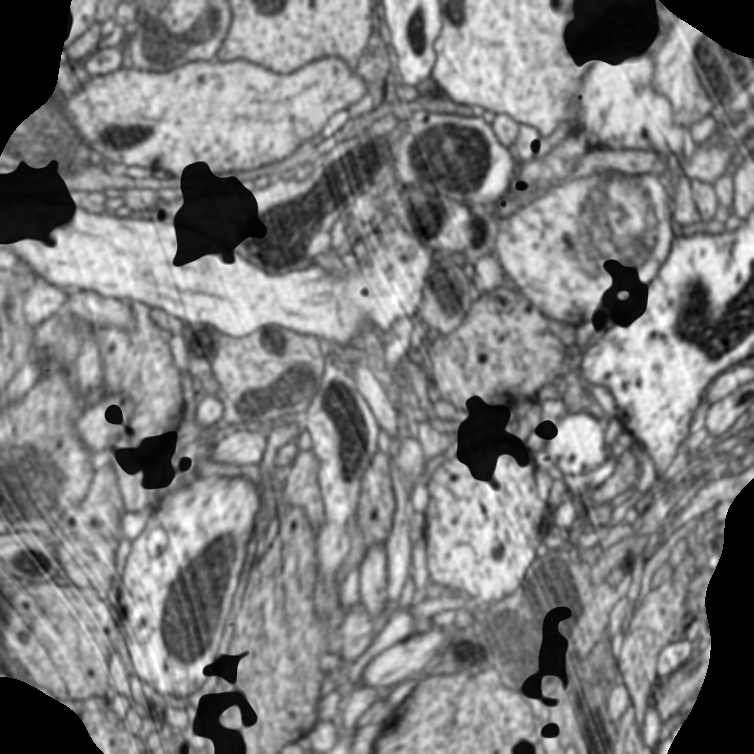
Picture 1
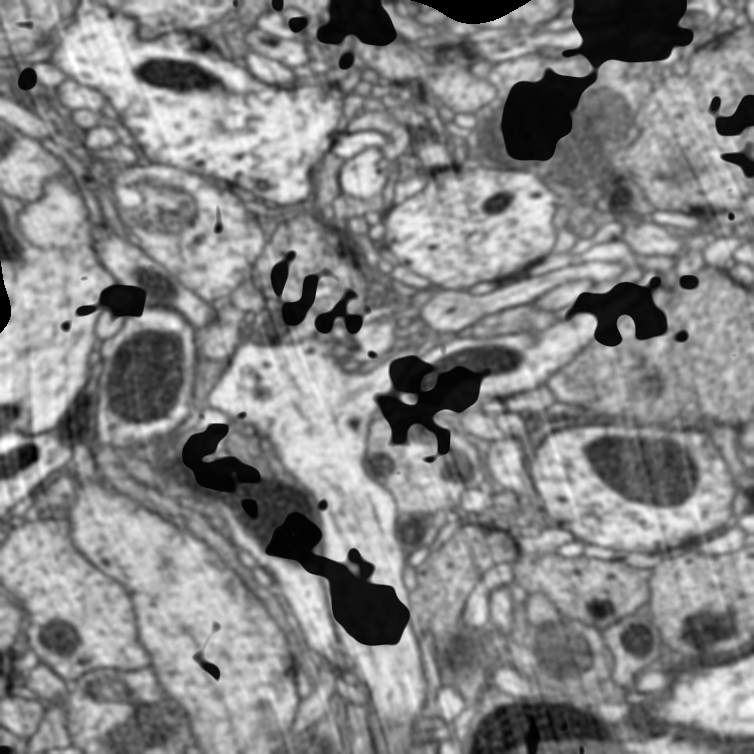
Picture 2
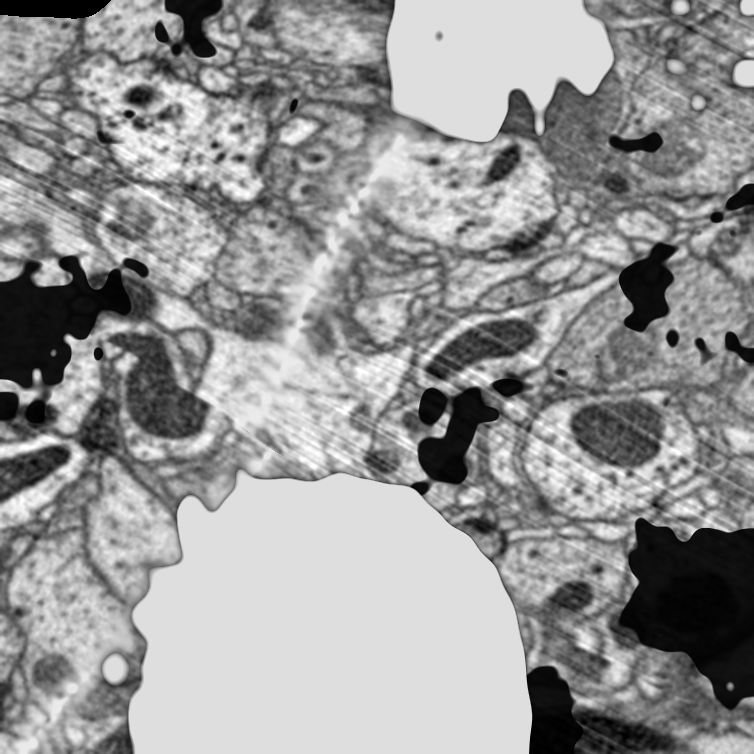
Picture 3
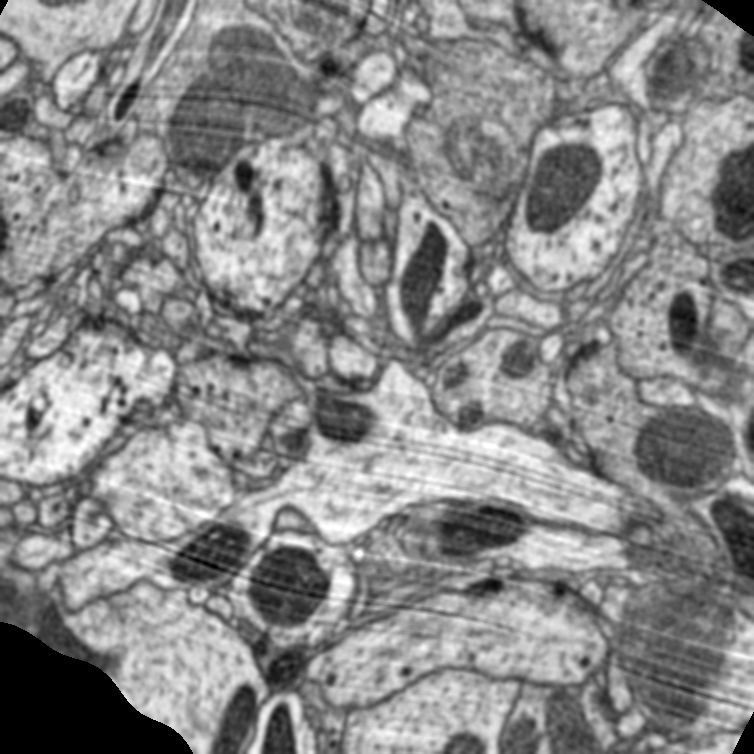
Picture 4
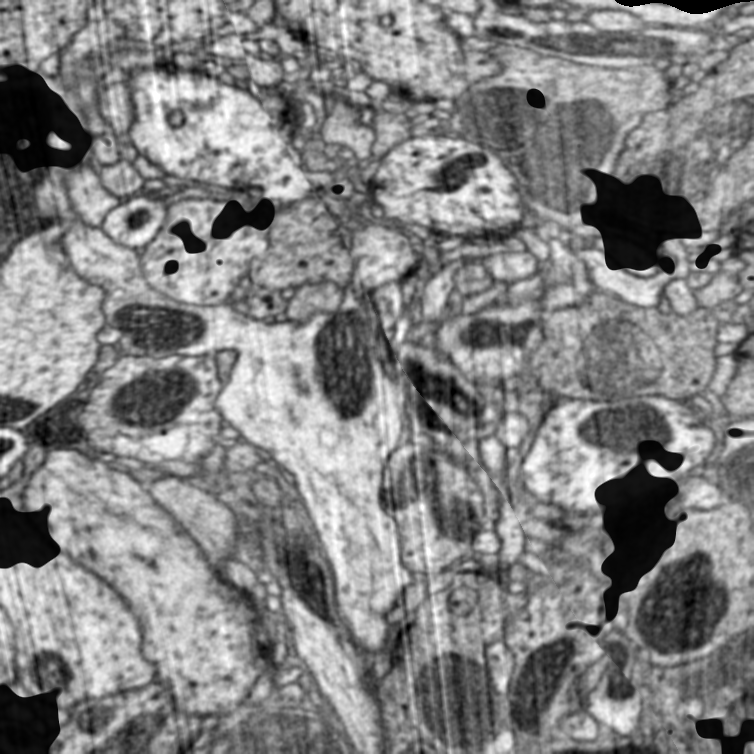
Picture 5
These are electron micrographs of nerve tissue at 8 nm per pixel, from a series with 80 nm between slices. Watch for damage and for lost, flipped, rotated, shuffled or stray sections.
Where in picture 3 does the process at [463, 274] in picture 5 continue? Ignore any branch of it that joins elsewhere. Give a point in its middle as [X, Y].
[515, 292]

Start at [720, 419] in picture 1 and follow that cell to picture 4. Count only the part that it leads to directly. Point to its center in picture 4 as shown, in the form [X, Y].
[13, 334]

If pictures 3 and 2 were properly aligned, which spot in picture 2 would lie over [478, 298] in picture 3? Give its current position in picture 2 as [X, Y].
[462, 325]

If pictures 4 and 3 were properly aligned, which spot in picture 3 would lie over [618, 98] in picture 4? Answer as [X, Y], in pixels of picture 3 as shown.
[704, 446]

